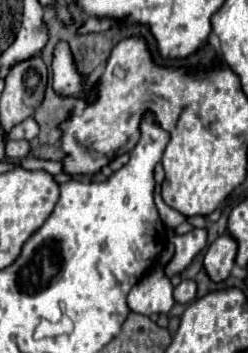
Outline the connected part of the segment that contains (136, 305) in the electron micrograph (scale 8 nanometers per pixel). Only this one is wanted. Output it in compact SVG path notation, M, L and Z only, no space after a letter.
M163 266L151 270L139 284L129 292L127 304L137 314L161 314L169 312L175 304L173 300L173 284L165 274Z

